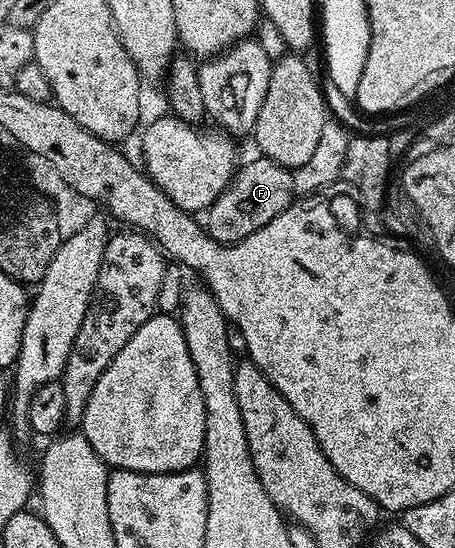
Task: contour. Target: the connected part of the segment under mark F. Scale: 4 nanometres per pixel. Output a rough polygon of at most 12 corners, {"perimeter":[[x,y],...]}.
{"perimeter":[[256,157],[203,225],[242,242],[295,200],[293,170]]}

